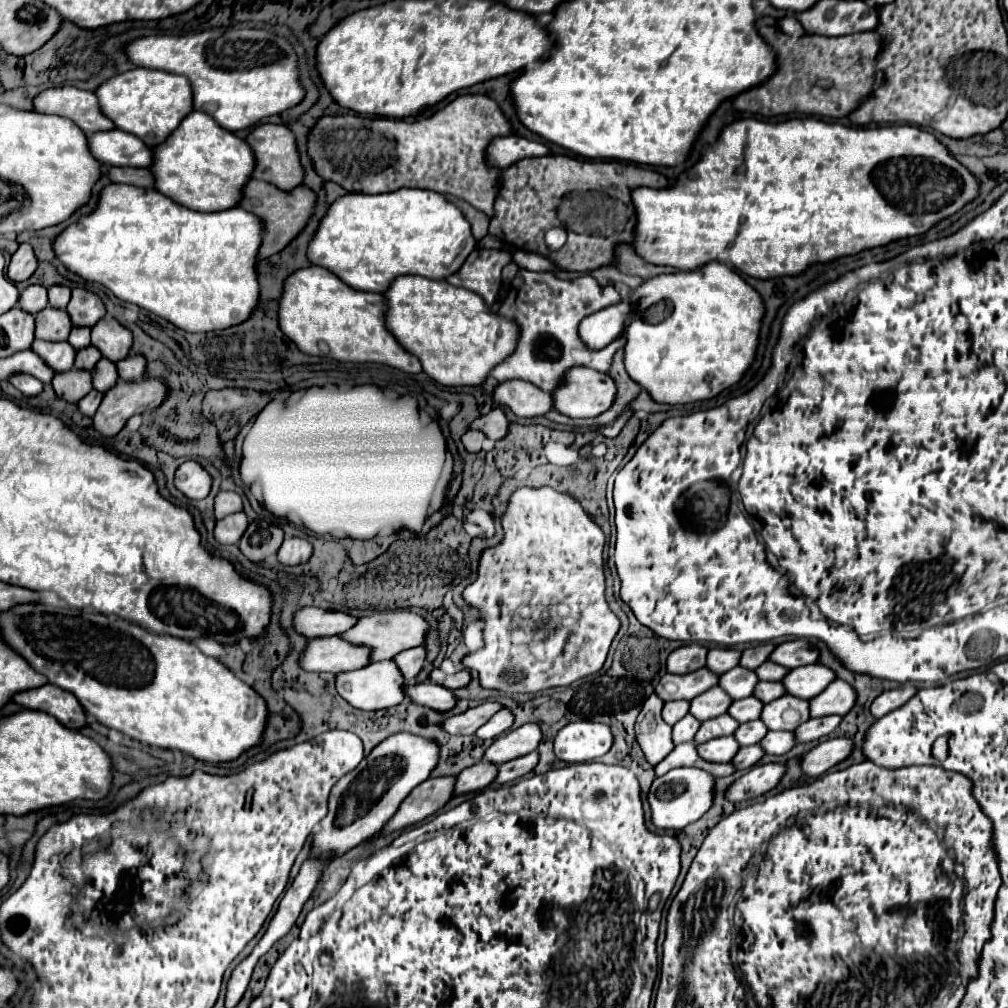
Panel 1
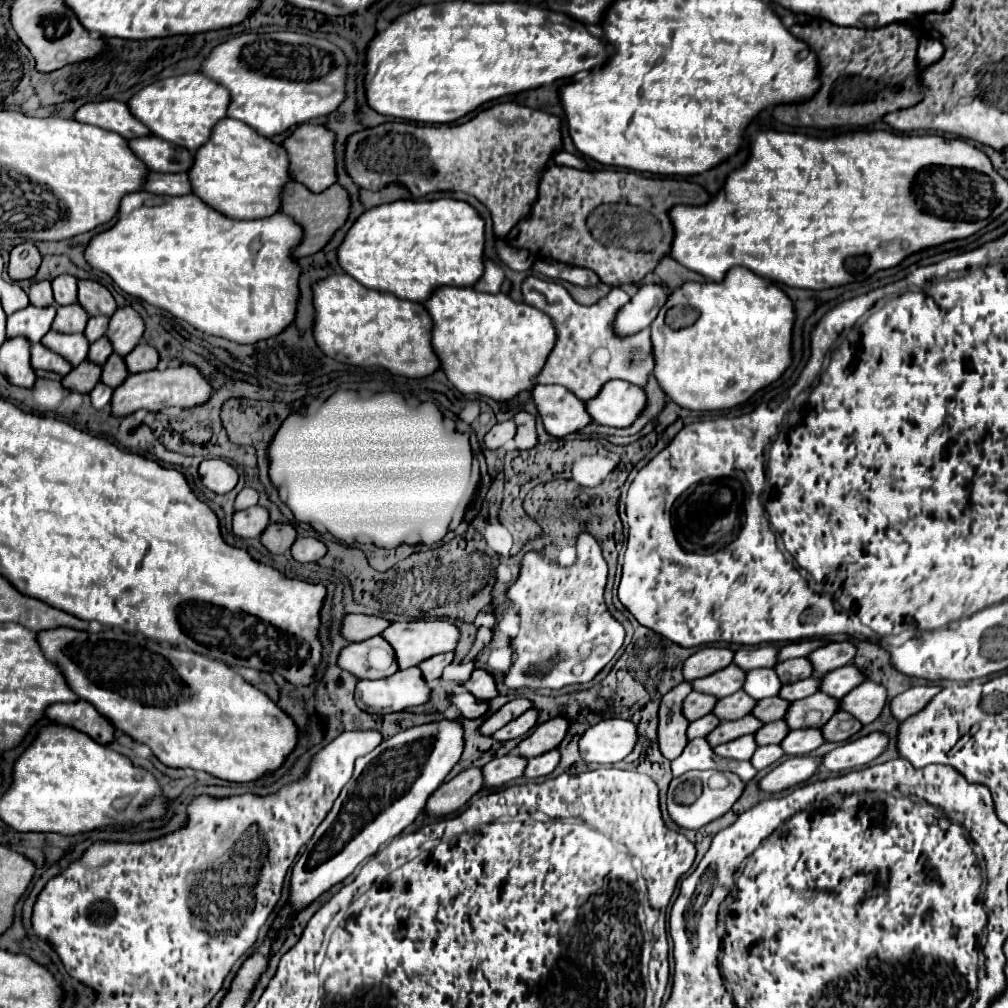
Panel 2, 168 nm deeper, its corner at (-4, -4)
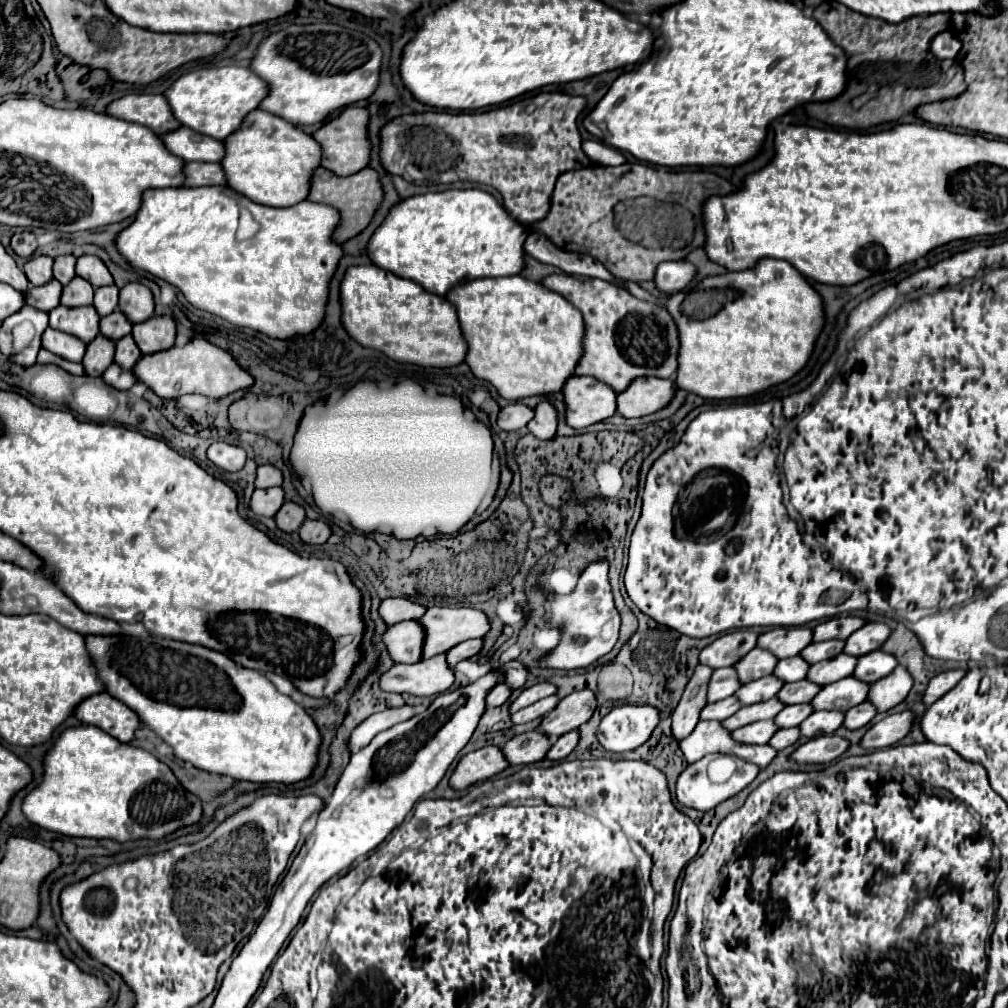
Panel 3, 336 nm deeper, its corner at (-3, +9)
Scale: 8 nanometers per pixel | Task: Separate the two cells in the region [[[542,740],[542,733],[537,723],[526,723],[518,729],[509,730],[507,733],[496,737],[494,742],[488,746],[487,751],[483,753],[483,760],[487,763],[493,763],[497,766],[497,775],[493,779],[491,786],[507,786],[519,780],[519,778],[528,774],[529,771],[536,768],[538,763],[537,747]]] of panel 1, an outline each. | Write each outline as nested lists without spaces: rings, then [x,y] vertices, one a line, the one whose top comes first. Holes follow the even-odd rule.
[[[526,723],[518,729],[509,730],[500,737],[496,737],[483,753],[483,760],[499,766],[505,761],[517,759],[537,750],[541,740],[542,733],[537,723]]]
[[[535,750],[528,752],[528,755],[505,761],[505,763],[497,766],[497,775],[493,779],[491,786],[497,788],[513,784],[513,782],[528,774],[529,771],[535,769],[538,759],[537,750]]]

